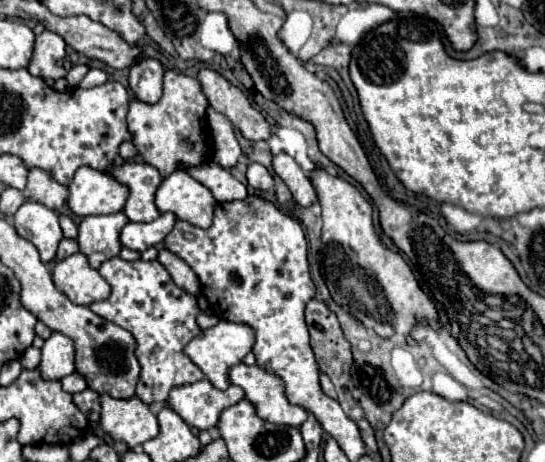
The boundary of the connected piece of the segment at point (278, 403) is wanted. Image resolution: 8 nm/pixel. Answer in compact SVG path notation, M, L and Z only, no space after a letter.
M240 362L228 370L228 380L246 392L246 400L262 420L284 426L302 426L308 418L304 408L292 406L286 400L282 380L258 366L246 366Z

